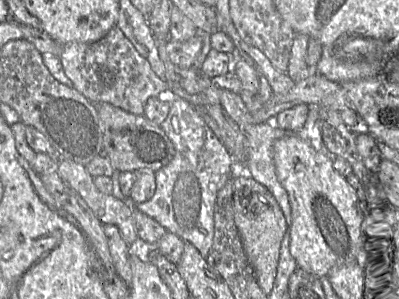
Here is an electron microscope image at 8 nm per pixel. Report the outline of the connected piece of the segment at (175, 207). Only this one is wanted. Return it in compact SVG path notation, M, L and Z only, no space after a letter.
M175 97L171 101L168 101L170 103L169 113L164 120L164 122L161 124L161 128L166 134L166 136L169 138L171 143L174 146L175 154L172 158L172 160L161 169L157 170L155 174L155 181L156 181L156 188L153 196L145 202L141 202L138 204L132 204L134 208L141 211L142 213L148 215L149 217L156 220L161 226L163 226L166 231L169 231L171 233L176 234L178 237L180 237L184 242L189 242L192 245L194 245L198 251L201 253L202 257L206 259L212 243L213 243L213 236L214 236L214 204L217 197L218 191L222 188L222 186L225 184L225 182L230 177L230 170L231 170L231 164L232 164L232 158L228 151L226 150L225 146L221 143L221 141L215 136L215 134L211 131L211 129L207 126L203 118L201 117L200 113L197 111L196 107L194 107L192 104L190 104L188 101Z

